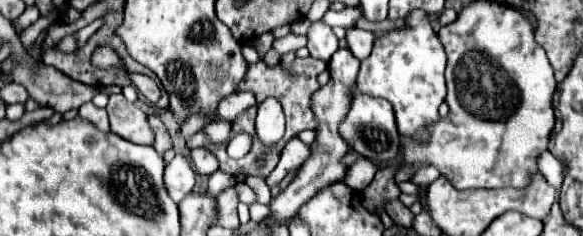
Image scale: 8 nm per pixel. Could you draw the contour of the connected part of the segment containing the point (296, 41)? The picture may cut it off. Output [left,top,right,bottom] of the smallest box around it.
[272,33,306,56]

